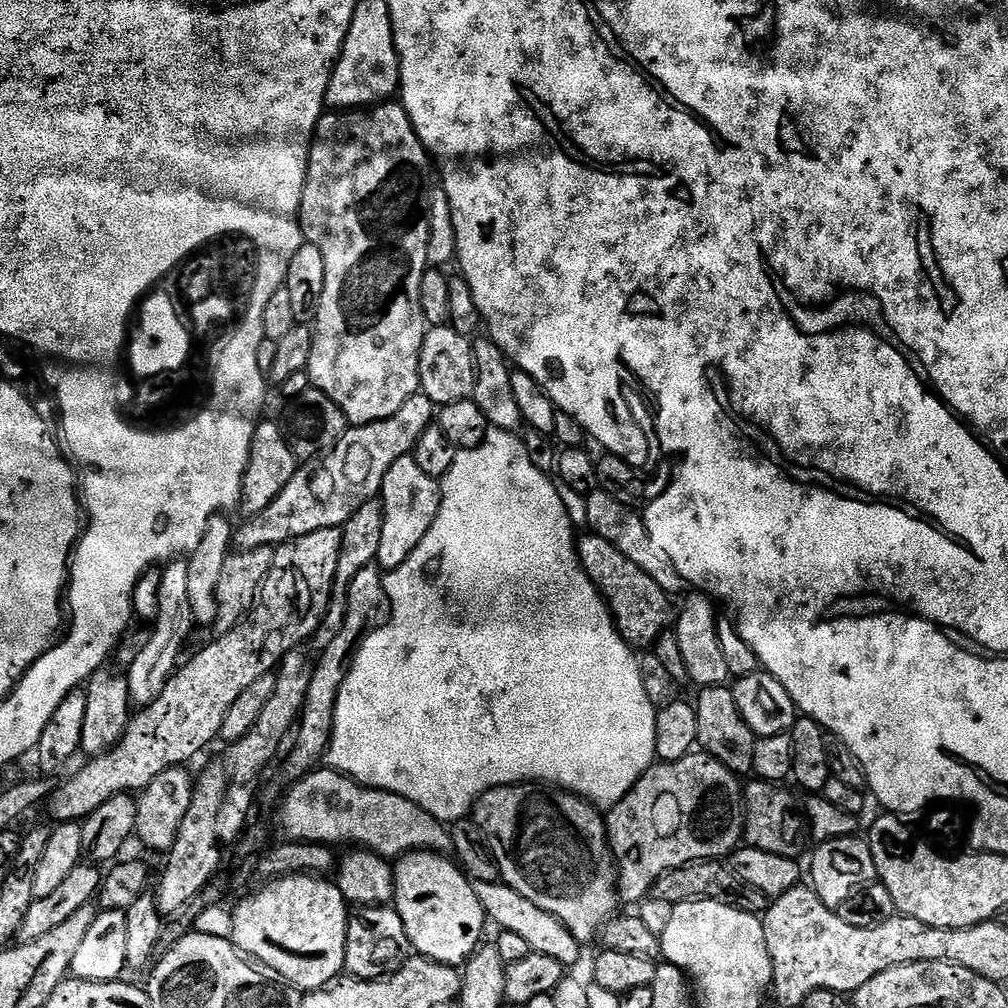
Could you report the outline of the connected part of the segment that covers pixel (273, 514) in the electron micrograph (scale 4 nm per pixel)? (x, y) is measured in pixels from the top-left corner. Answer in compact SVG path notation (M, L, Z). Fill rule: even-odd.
M417 394L402 402L400 409L390 418L349 427L328 449L323 459L316 463L301 463L294 478L286 482L282 494L278 494L278 498L274 498L266 510L247 517L244 525L235 529L235 547L240 550L272 548L302 534L314 534L314 530L340 528L352 517L354 510L358 510L366 501L379 497L386 470L390 470L398 458L409 455L416 447L418 438L422 438L422 434L433 424L434 405L430 398Z

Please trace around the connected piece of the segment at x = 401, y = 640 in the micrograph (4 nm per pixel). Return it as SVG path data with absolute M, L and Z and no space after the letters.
M489 427L487 434L484 435L484 441L479 446L457 451L454 466L450 466L450 470L442 478L442 483L440 484L440 509L426 534L426 538L422 538L422 542L418 542L418 546L410 554L410 558L406 558L406 562L402 562L402 566L391 569L384 576L384 595L387 603L389 605L392 603L392 613L388 616L388 624L382 625L380 629L377 627L375 630L369 631L361 639L353 655L352 664L348 667L346 678L340 687L338 702L334 710L332 743L328 745L328 755L326 757L327 763L335 768L337 772L342 772L345 776L351 776L359 784L365 784L368 788L381 788L387 792L398 794L402 798L410 798L410 802L422 806L422 810L430 813L435 820L455 822L465 819L475 809L480 795L490 791L491 788L501 788L507 784L527 784L529 782L543 782L545 785L555 786L565 792L574 792L577 796L584 797L589 804L594 804L601 810L607 810L613 808L618 802L622 802L622 798L626 798L626 794L638 782L638 778L642 778L645 770L657 763L657 705L652 704L650 698L646 698L646 690L642 687L640 661L637 653L632 653L635 652L633 645L626 643L620 637L620 632L612 620L612 612L608 608L607 602L602 599L600 592L594 586L594 582L590 582L586 570L580 564L578 536L577 533L572 533L572 516L568 513L568 508L564 505L564 500L560 497L559 491L561 492L561 489L558 487L557 481L549 473L538 470L538 466L534 466L534 462L530 462L530 454L526 454L523 439L516 432L503 432L500 428Z

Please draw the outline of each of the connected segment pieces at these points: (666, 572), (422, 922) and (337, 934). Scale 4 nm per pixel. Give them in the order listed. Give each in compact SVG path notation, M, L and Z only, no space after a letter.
M599 490L589 492L583 504L584 512L588 515L588 524L592 527L589 529L595 535L606 538L606 542L610 542L610 546L614 546L614 550L626 554L626 558L630 558L630 562L634 562L634 566L646 570L646 574L650 574L650 578L654 578L654 582L658 582L658 586L662 586L664 592L675 594L675 592L683 593L685 591L684 579L678 574L674 562L670 562L670 558L666 558L666 554L662 554L658 550L658 546L654 546L644 525L644 517L635 507L618 502L618 498L610 498L610 494Z
M423 850L399 857L392 873L396 883L394 907L406 926L409 945L419 955L439 964L463 966L485 939L486 917L473 881L448 859L439 852Z
M289 874L267 881L257 888L260 889L253 896L246 897L237 908L231 909L231 943L235 944L245 957L259 962L265 969L275 973L281 981L304 992L312 992L316 988L326 986L326 982L341 975L344 972L346 930L350 915L350 905L342 890L338 890L338 886L331 879L321 878L316 874Z

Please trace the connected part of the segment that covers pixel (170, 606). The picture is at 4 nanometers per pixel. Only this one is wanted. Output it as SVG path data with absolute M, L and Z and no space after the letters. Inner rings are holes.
M180 558L175 562L163 565L161 571L161 586L158 587L158 614L155 623L151 625L152 637L146 646L134 658L134 662L126 669L128 682L128 695L131 703L143 706L150 703L154 697L164 688L166 682L171 678L173 672L177 671L176 659L188 640L194 625L194 613L190 606L190 574L188 573L187 559Z

